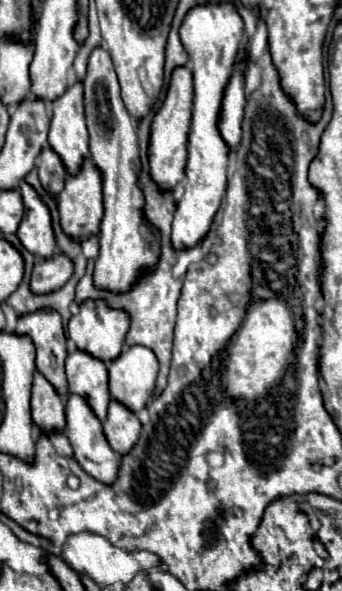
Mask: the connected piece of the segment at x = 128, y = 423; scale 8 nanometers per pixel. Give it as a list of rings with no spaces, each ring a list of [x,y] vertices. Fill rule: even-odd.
[[[111,398],[109,414],[107,420],[103,422],[103,430],[111,448],[119,454],[127,454],[137,442],[137,434],[141,432],[141,422],[125,404]]]

